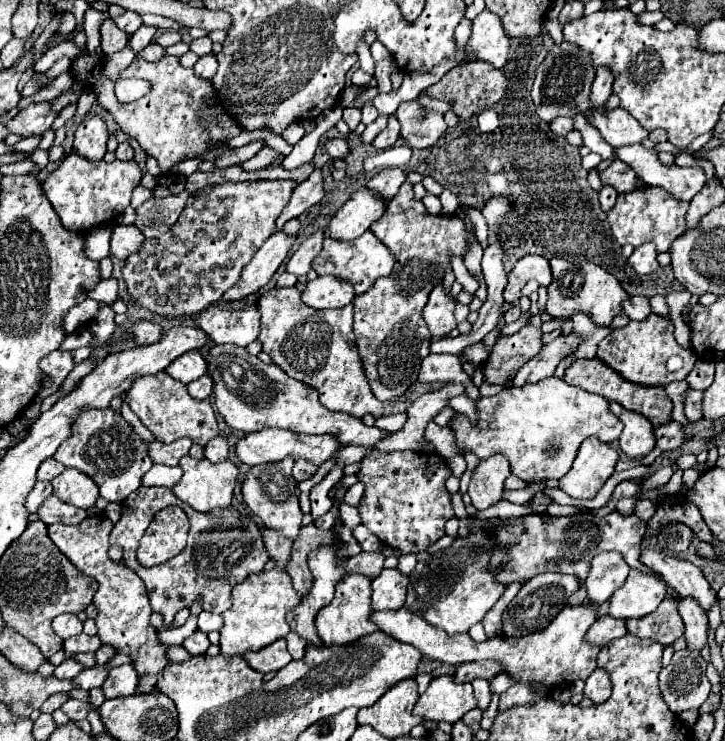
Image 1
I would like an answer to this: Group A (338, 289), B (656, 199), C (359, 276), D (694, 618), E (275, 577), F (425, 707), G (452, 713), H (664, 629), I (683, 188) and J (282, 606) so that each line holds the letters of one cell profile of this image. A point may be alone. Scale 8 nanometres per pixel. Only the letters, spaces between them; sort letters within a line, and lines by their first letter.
A
B
C
D
E J
F G
H
I

